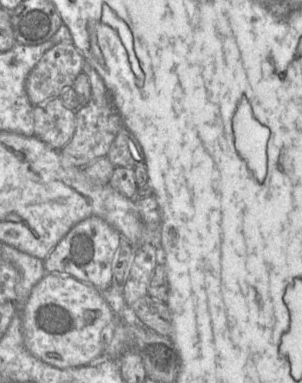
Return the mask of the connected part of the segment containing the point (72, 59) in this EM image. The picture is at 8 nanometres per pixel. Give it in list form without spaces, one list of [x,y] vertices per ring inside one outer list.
[[[57,44],[48,50],[33,67],[26,79],[26,92],[34,105],[34,135],[55,150],[63,148],[73,137],[76,129],[74,110],[68,109],[59,97],[72,85],[82,72],[84,58],[73,44]]]

